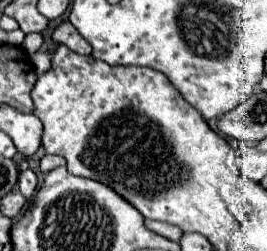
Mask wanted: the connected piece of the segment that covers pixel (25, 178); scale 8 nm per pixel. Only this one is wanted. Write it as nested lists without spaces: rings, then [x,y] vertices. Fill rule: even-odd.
[[[25,170],[19,174],[19,190],[25,198],[31,198],[37,188],[37,176],[33,170]]]

